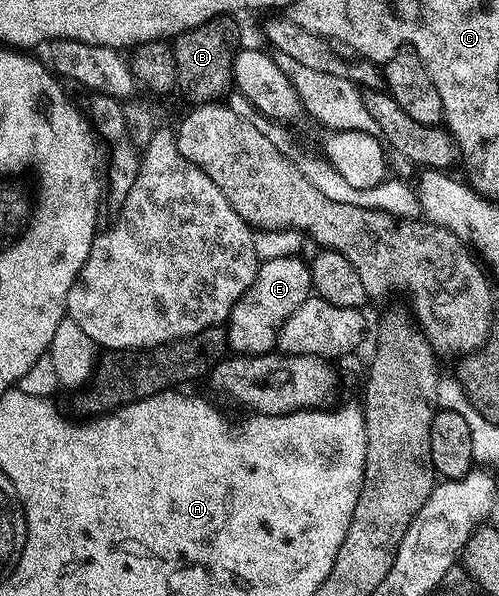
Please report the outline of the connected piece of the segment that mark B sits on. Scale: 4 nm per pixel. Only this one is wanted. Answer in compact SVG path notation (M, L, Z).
M230 16L213 18L196 28L184 31L184 33L173 39L174 63L176 64L176 72L178 73L177 89L179 91L183 90L191 98L191 103L205 104L207 102L218 102L219 100L225 99L222 97L225 96L226 89L231 89L234 81L234 57L236 47L239 45L239 43L237 44L238 26L234 21L235 19Z

